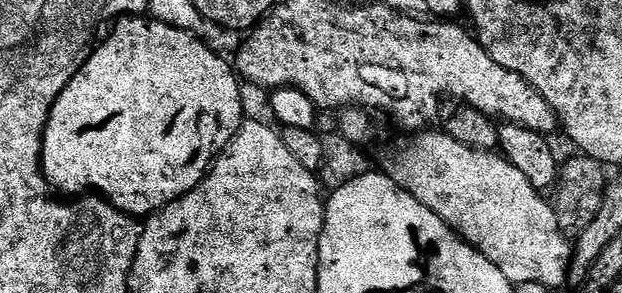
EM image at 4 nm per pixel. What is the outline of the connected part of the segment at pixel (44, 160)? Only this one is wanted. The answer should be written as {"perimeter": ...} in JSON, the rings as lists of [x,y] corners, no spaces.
{"perimeter":[[[123,17],[113,24],[112,30],[114,32],[102,44],[99,42],[91,50],[86,64],[78,70],[76,77],[72,77],[72,81],[68,81],[68,85],[60,92],[57,101],[52,105],[46,122],[46,132],[42,134],[40,175],[43,180],[46,178],[48,186],[55,187],[62,194],[59,196],[78,197],[83,194],[81,191],[85,187],[91,187],[94,190],[91,192],[97,193],[105,202],[111,203],[123,215],[149,217],[169,203],[175,203],[182,195],[189,193],[209,171],[211,163],[229,145],[234,134],[241,129],[244,116],[242,116],[242,91],[238,88],[240,79],[227,60],[225,63],[216,52],[209,51],[191,32],[181,31],[166,23],[151,21],[146,17]]]}

